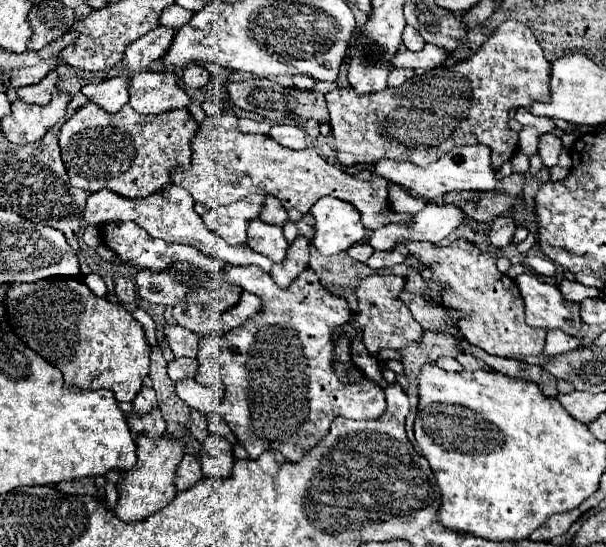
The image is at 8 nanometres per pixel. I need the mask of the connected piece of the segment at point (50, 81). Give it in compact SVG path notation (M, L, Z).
M51 70L41 82L37 84L31 84L31 86L23 86L23 88L17 88L17 96L21 100L25 100L27 104L47 104L55 92L55 86L57 86L57 72Z

